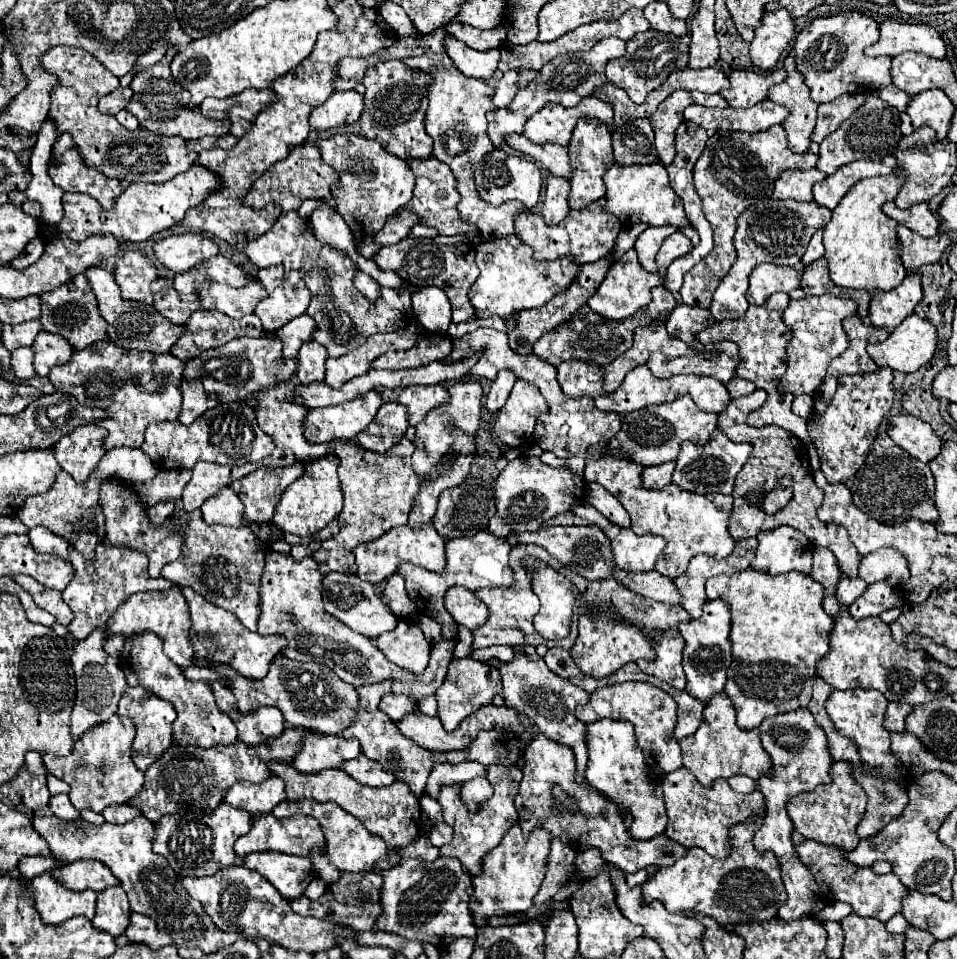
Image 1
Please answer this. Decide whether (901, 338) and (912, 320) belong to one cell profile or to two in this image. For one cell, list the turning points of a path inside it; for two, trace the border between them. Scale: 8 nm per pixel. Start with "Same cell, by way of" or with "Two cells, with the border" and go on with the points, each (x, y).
Same cell, by way of (911, 331)

